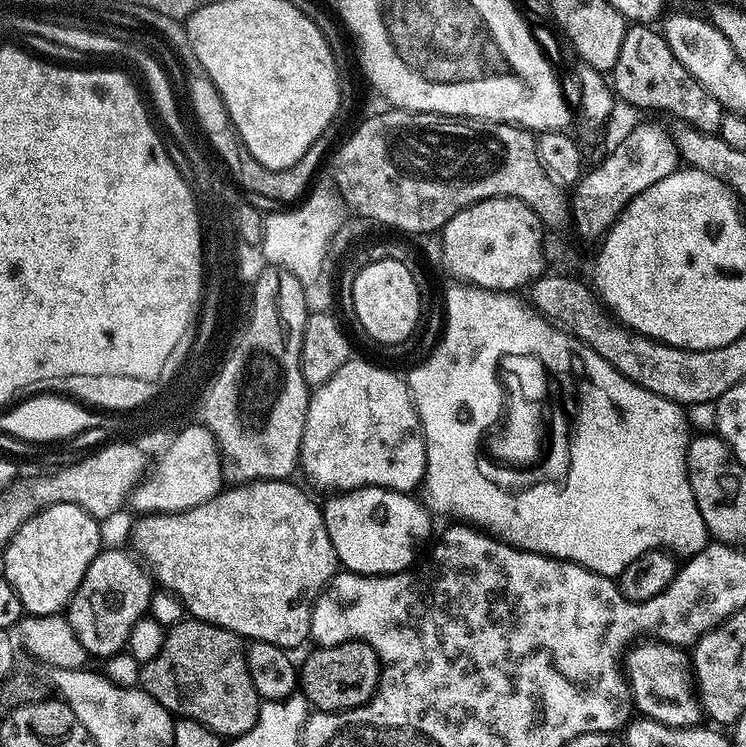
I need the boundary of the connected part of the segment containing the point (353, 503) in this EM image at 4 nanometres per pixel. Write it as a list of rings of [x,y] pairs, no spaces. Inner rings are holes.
[[[354,488],[351,492],[336,492],[328,501],[323,501],[322,511],[324,513],[324,521],[326,522],[326,534],[330,534],[330,542],[334,546],[336,551],[337,561],[347,571],[356,572],[359,576],[389,576],[395,572],[407,572],[409,568],[413,567],[417,563],[418,557],[416,557],[416,551],[423,546],[424,543],[429,543],[428,535],[432,532],[432,520],[429,509],[425,507],[423,503],[420,504],[415,500],[415,495],[405,494],[402,492],[394,492],[390,488]]]

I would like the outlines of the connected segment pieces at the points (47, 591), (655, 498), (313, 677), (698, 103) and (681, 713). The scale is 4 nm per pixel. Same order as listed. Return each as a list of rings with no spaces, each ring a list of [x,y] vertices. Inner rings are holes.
[[[51,504],[31,516],[14,533],[2,552],[2,575],[10,582],[14,594],[18,594],[27,615],[55,616],[67,609],[90,562],[102,550],[100,528],[101,521],[78,506]]]
[[[463,282],[457,283],[455,285],[457,288],[452,288],[448,292],[448,325],[442,329],[442,335],[446,337],[449,341],[452,341],[452,344],[456,344],[456,340],[464,340],[464,336],[468,336],[468,340],[464,340],[464,344],[481,344],[481,341],[484,340],[484,344],[486,346],[492,346],[492,350],[496,348],[496,368],[494,368],[494,374],[496,374],[496,378],[498,378],[498,382],[502,384],[502,390],[504,390],[504,384],[508,386],[508,391],[510,391],[510,398],[512,398],[512,411],[510,414],[509,421],[512,424],[510,431],[505,433],[504,437],[501,437],[501,440],[498,442],[497,446],[493,446],[492,448],[484,448],[484,446],[480,446],[480,444],[476,444],[475,433],[471,433],[472,424],[468,424],[468,436],[464,437],[464,440],[468,440],[468,444],[464,444],[464,448],[468,448],[468,460],[464,460],[464,464],[468,464],[468,476],[456,476],[456,472],[440,472],[440,468],[436,464],[436,460],[432,460],[432,456],[426,456],[426,470],[424,471],[424,478],[422,481],[422,492],[425,492],[428,495],[428,500],[426,499],[426,504],[429,509],[435,510],[435,508],[452,508],[452,512],[457,516],[461,521],[468,522],[468,504],[470,504],[470,492],[474,492],[476,496],[478,496],[478,508],[482,508],[482,500],[484,502],[488,502],[490,506],[494,506],[494,504],[502,504],[501,498],[498,496],[500,493],[500,488],[502,488],[502,484],[500,484],[500,480],[498,480],[498,476],[496,476],[495,472],[518,472],[518,474],[524,474],[524,472],[536,472],[536,484],[534,486],[530,486],[528,490],[524,490],[524,492],[520,492],[520,502],[509,501],[508,510],[514,516],[526,516],[526,542],[522,544],[523,551],[526,552],[538,552],[542,556],[553,556],[555,560],[568,560],[572,564],[581,564],[584,568],[589,568],[591,572],[597,572],[600,576],[607,576],[609,578],[619,578],[624,571],[626,570],[626,566],[630,566],[630,562],[634,562],[638,557],[642,555],[644,552],[654,552],[657,550],[671,550],[673,553],[679,554],[681,557],[687,558],[689,556],[693,556],[695,552],[701,552],[702,549],[710,543],[710,537],[708,534],[708,527],[706,526],[706,522],[702,522],[702,514],[698,510],[698,502],[694,502],[694,494],[690,490],[690,482],[688,481],[688,441],[690,439],[690,431],[688,432],[688,420],[684,417],[685,409],[681,407],[681,405],[675,404],[672,400],[663,400],[658,394],[654,394],[650,390],[646,390],[645,388],[640,388],[634,382],[630,382],[622,375],[618,370],[614,370],[614,366],[610,366],[610,362],[606,362],[602,357],[599,356],[597,352],[594,350],[590,350],[587,348],[584,343],[580,340],[577,340],[576,337],[568,335],[568,333],[563,332],[560,328],[556,327],[556,325],[551,324],[549,320],[544,319],[543,316],[540,315],[539,312],[536,311],[535,308],[529,306],[527,303],[524,304],[519,300],[519,295],[513,294],[512,292],[491,292],[488,288],[477,288],[475,286],[469,286]],[[472,444],[476,444],[476,454],[474,454],[474,460],[476,460],[476,468],[472,468]]]
[[[347,640],[341,644],[335,644],[334,646],[326,646],[325,648],[316,646],[313,647],[313,652],[305,658],[304,661],[299,661],[298,664],[298,688],[302,693],[304,691],[303,699],[307,701],[309,705],[317,712],[348,712],[351,708],[357,708],[362,706],[367,700],[372,698],[372,695],[376,693],[377,688],[380,687],[380,674],[382,671],[382,665],[380,662],[380,655],[373,650],[364,640]]]
[[[632,24],[625,31],[622,40],[622,50],[618,52],[618,62],[612,67],[610,73],[610,83],[613,92],[621,101],[626,100],[638,108],[662,108],[666,112],[673,112],[676,118],[681,121],[693,124],[695,128],[700,128],[704,132],[719,133],[720,123],[725,114],[725,109],[720,107],[718,98],[714,94],[707,92],[698,81],[674,58],[674,50],[664,40],[663,35],[655,27],[647,24]]]
[[[652,638],[633,641],[622,658],[622,670],[629,683],[633,707],[643,717],[672,728],[695,727],[701,721],[702,709],[692,689],[685,651],[660,638],[648,639]]]

